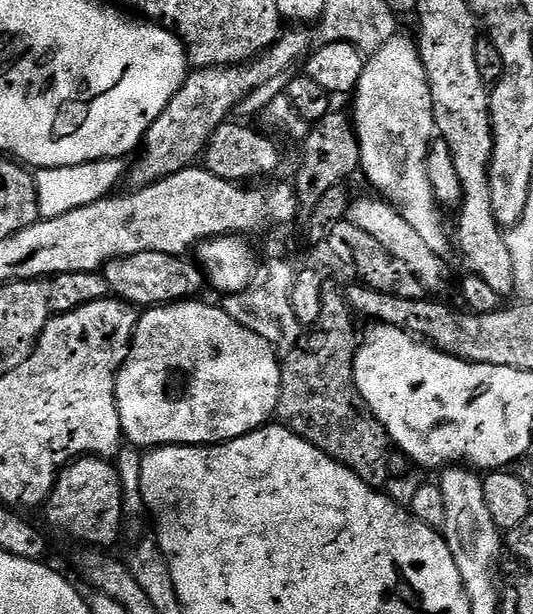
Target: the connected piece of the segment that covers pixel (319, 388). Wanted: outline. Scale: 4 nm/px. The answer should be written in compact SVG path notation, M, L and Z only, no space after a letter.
M333 298L326 299L325 312L319 314L319 322L312 325L310 332L313 333L284 353L275 416L285 427L299 434L299 438L347 466L347 470L363 478L372 488L381 490L391 479L391 441L363 394L359 394L359 386L355 386L353 357L357 355L359 332L353 329L350 309L342 301L341 304Z

